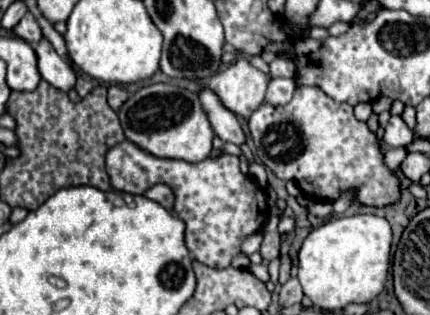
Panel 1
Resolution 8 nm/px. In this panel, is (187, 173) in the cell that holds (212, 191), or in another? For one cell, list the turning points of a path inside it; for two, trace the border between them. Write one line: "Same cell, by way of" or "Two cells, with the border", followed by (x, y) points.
Same cell, by way of (199, 183)

